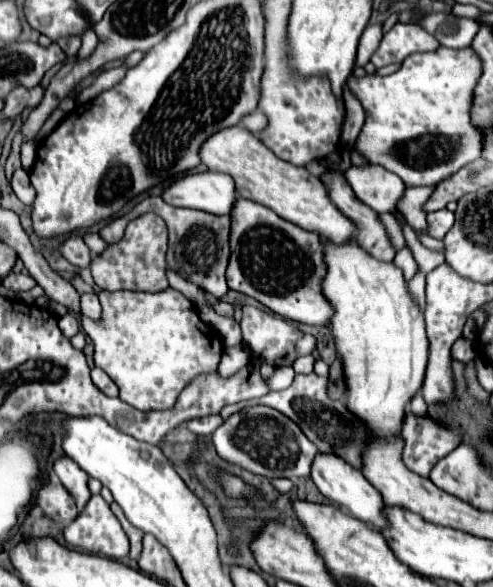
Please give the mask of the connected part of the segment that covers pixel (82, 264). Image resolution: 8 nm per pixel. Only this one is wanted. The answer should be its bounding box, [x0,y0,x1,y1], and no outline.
[61,236,91,268]

